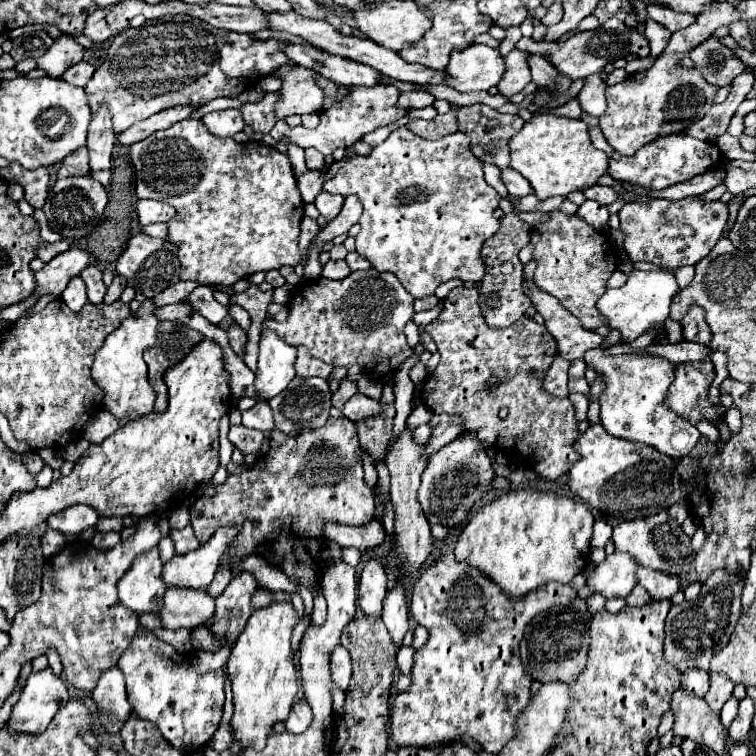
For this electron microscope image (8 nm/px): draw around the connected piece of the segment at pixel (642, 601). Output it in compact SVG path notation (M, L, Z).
M637 585L631 593L629 593L629 597L627 597L627 605L629 607L641 607L641 605L647 605L651 601L651 597L649 597L649 593L641 587L641 585Z

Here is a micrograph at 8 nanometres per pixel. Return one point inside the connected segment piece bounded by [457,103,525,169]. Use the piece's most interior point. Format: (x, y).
(489, 130)

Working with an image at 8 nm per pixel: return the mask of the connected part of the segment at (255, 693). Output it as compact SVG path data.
M273 603L267 609L255 611L245 631L239 635L231 657L227 661L227 675L233 689L235 713L229 721L233 741L233 755L241 755L245 749L261 751L273 725L285 721L293 699L297 695L297 673L291 659L291 633L297 625L297 613L291 603Z

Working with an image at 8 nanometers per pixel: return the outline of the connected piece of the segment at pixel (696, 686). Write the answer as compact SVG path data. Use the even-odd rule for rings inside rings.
M689 669L681 673L681 689L697 697L705 697L705 693L709 691L709 673L701 669Z

